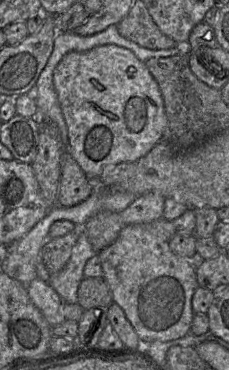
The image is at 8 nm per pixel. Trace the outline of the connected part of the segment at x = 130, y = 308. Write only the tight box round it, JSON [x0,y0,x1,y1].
[97,224,199,344]

